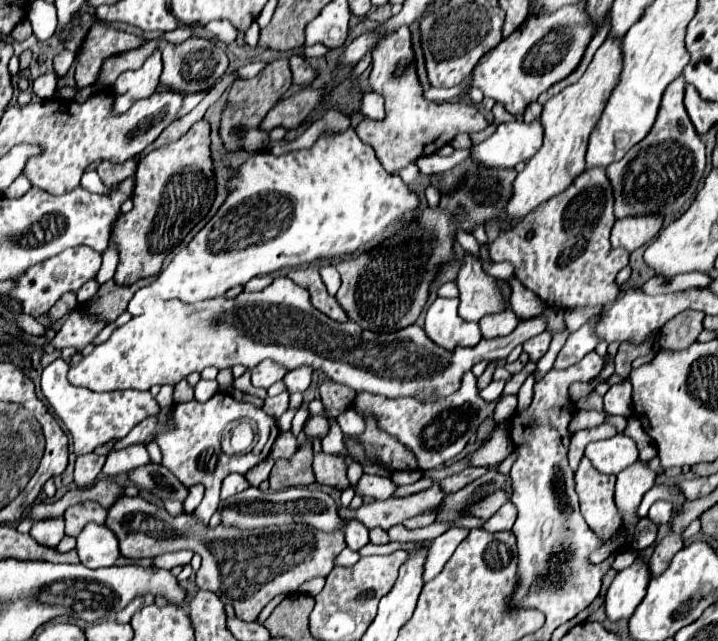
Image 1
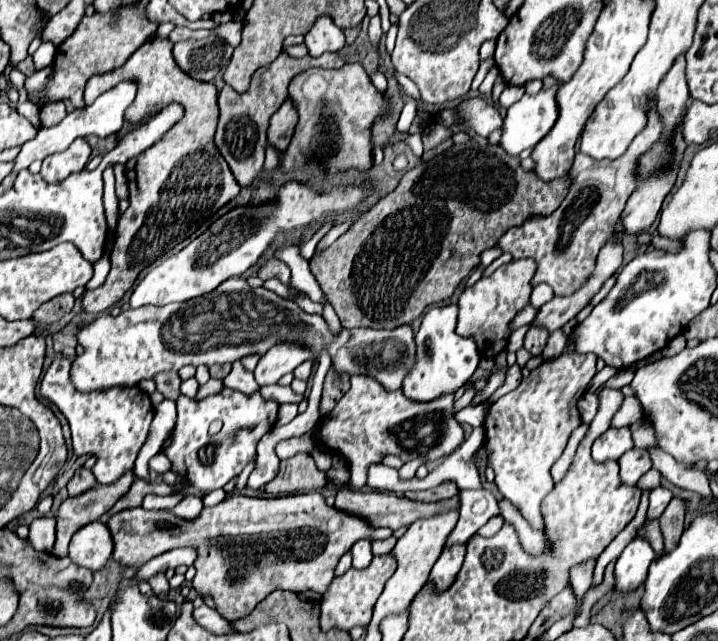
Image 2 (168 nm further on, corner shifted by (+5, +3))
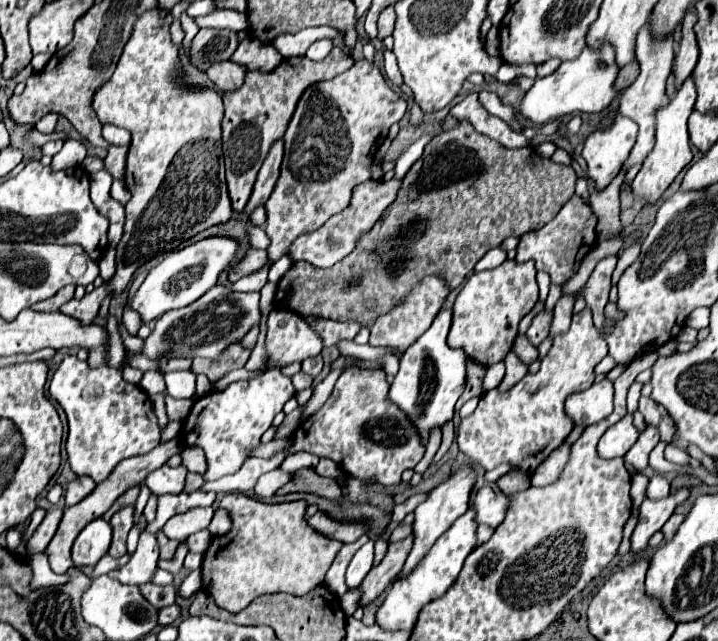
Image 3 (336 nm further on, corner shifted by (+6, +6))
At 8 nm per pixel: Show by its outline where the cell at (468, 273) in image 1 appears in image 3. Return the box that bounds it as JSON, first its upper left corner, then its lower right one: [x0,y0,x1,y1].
[447,260,539,366]

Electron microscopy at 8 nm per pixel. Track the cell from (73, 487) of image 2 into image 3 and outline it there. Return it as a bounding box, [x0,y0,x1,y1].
[65,476,95,506]

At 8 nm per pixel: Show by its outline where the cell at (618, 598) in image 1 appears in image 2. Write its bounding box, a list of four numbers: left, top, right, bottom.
[616,537,656,593]

